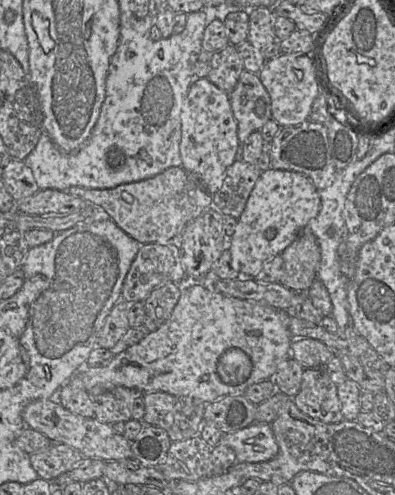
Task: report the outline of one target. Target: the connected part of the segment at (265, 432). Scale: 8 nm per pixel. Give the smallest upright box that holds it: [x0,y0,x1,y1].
[222,422,279,463]

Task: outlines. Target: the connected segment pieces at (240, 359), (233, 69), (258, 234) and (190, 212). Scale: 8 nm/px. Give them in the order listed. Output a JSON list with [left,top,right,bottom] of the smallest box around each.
[[69,279,293,403],[207,44,244,94],[228,170,321,279],[63,167,214,244]]

